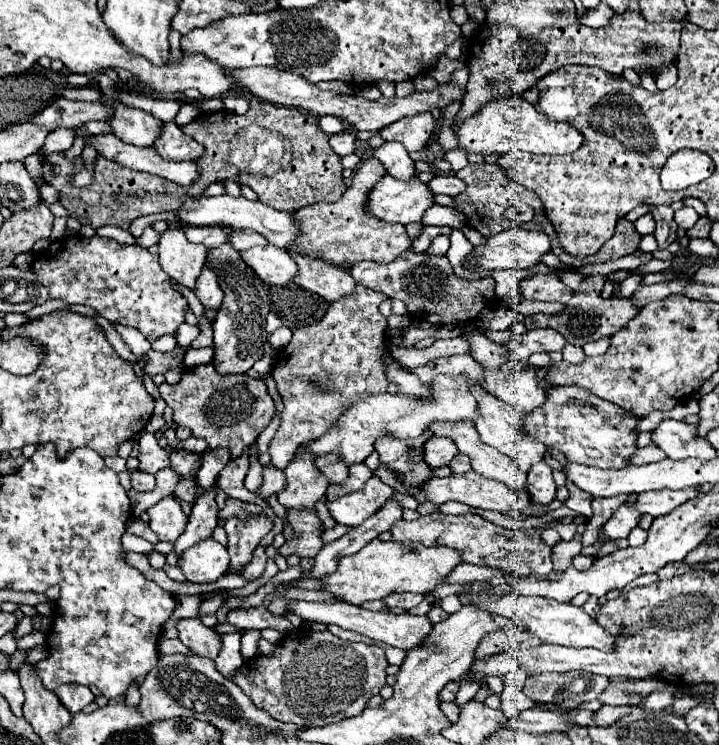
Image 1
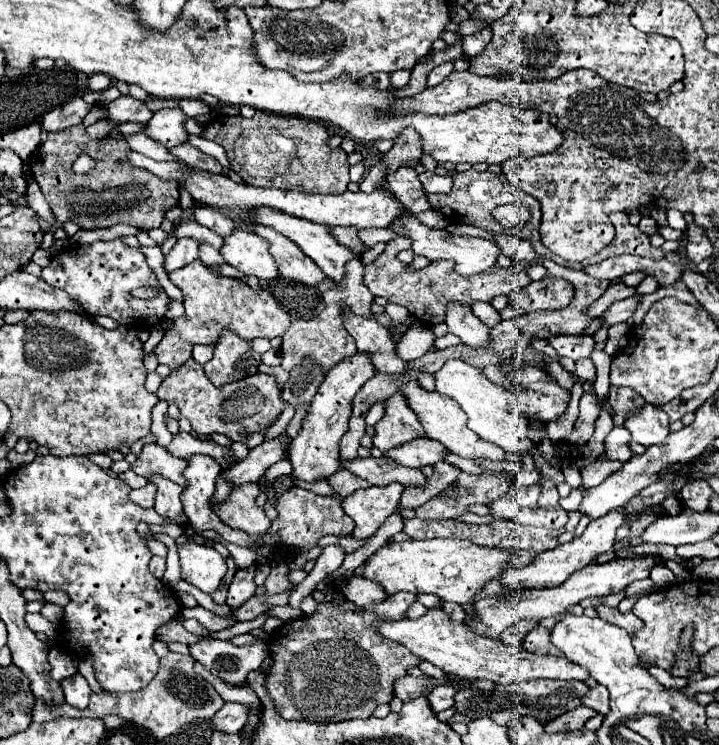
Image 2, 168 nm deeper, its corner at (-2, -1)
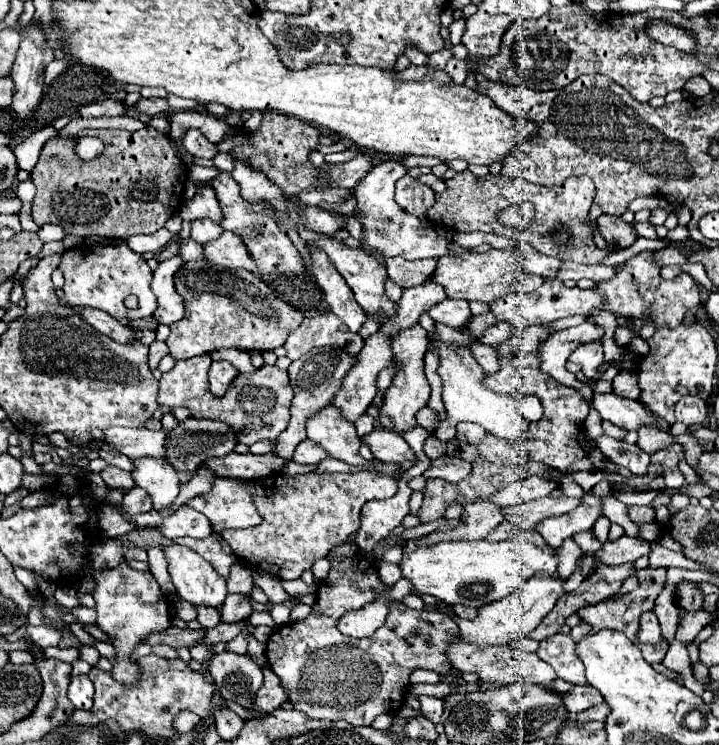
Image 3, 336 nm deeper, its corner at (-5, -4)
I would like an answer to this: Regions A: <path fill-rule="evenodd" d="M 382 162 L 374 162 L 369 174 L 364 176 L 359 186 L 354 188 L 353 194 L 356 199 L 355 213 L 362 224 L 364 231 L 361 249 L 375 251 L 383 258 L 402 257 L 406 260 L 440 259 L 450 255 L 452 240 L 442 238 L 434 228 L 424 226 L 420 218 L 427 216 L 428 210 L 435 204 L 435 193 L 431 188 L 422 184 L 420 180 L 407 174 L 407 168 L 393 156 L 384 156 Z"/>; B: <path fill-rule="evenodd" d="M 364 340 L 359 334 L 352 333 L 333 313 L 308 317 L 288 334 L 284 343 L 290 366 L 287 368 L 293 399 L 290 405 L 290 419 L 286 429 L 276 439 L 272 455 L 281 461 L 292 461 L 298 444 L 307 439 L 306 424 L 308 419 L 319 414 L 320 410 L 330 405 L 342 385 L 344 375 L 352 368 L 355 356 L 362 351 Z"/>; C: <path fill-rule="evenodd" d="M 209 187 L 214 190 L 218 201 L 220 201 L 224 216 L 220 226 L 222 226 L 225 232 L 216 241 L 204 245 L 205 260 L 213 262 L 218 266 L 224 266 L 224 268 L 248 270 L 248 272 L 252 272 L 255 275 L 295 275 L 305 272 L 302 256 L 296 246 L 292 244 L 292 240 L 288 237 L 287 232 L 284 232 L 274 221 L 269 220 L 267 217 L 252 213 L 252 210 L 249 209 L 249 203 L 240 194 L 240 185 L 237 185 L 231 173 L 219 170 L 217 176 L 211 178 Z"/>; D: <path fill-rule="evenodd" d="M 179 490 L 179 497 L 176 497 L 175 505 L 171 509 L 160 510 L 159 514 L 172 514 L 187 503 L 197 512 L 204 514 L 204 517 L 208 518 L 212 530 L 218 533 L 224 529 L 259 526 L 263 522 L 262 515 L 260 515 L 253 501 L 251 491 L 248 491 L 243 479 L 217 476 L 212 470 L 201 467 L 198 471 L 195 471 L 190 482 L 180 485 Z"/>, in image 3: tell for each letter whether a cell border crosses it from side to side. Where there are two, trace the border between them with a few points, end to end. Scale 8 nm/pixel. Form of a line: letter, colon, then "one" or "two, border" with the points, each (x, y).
A: two, border (406, 173), (394, 184), (394, 200), (419, 219)
B: two, border (354, 356), (339, 348), (321, 345), (312, 347), (291, 361)
C: two, border (225, 231), (237, 233), (242, 238), (260, 273)
D: two, border (217, 476), (211, 481), (211, 487), (207, 491), (192, 496), (187, 502)

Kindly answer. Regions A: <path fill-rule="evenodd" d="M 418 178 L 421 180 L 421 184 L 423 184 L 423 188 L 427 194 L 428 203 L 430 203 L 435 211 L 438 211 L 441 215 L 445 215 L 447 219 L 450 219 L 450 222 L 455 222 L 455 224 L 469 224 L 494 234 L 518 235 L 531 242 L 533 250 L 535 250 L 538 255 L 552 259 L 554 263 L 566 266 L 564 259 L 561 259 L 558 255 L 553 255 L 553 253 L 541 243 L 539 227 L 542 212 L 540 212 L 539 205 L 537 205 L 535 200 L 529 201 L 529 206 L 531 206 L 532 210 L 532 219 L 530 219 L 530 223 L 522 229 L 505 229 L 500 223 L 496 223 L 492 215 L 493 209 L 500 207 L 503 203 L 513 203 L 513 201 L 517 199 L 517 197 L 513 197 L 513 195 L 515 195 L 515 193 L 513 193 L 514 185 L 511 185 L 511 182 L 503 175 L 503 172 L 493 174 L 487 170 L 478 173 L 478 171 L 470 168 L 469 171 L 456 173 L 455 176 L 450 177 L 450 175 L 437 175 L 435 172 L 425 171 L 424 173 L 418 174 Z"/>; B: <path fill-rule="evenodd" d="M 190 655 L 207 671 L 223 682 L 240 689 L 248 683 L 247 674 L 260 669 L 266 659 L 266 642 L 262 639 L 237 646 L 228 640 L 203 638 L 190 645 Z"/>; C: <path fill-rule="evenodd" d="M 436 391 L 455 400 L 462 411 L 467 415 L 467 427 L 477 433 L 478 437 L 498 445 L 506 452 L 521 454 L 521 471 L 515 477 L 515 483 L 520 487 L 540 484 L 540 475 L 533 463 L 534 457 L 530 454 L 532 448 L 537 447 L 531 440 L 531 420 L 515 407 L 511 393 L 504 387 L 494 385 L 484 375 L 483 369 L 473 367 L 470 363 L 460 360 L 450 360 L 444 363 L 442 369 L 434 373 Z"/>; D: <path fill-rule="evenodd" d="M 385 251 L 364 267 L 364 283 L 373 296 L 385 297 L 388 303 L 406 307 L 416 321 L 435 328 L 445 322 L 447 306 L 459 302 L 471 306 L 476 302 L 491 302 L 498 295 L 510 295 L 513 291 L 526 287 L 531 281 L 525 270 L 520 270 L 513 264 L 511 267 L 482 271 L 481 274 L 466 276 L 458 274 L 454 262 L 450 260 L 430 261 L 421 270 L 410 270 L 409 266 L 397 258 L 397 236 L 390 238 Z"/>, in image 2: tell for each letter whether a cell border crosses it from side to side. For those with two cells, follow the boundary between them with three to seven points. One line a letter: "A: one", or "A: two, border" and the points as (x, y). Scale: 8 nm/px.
A: two, border (452, 177), (452, 187), (448, 192), (427, 194)
B: one
C: one
D: one

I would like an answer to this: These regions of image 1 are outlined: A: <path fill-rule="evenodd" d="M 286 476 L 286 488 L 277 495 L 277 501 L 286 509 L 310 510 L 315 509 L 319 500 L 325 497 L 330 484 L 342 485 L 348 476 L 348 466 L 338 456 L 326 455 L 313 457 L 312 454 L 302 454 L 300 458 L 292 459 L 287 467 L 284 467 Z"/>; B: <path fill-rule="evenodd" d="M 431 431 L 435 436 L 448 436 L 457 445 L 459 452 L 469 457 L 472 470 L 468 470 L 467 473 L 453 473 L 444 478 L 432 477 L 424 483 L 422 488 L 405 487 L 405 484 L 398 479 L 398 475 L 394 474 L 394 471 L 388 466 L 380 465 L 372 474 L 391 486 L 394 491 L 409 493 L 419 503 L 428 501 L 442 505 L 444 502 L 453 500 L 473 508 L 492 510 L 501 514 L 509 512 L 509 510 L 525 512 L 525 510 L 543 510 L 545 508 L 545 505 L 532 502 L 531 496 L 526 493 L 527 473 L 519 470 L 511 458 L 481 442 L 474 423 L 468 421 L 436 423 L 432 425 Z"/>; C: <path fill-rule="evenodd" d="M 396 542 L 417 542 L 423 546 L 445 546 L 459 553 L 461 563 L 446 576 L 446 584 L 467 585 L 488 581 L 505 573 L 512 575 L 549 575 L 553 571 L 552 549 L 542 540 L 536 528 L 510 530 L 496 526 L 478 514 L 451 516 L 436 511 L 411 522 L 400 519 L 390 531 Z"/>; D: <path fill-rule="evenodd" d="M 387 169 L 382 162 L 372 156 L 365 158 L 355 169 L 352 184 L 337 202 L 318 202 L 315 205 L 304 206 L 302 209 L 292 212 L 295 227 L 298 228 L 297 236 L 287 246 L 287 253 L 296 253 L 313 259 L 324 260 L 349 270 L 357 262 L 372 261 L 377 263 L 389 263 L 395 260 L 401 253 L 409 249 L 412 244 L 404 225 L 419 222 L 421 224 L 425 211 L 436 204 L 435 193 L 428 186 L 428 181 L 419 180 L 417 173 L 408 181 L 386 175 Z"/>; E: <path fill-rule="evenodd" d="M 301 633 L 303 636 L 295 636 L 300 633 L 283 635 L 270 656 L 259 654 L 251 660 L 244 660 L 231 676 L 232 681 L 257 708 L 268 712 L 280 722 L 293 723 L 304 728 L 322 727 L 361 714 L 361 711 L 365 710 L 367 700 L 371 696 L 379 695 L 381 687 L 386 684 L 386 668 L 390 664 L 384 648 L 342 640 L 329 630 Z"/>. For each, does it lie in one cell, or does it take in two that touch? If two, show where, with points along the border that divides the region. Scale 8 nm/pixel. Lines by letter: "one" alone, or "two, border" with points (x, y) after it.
A: two, border (316, 457), (313, 461), (314, 466), (324, 475), (329, 484)
B: two, border (472, 468), (476, 473), (484, 477), (500, 481), (512, 489), (525, 491)
C: two, border (461, 563), (468, 562), (501, 569), (506, 572)
D: two, border (386, 176), (368, 193), (367, 208), (385, 221), (397, 222), (403, 225)
E: one

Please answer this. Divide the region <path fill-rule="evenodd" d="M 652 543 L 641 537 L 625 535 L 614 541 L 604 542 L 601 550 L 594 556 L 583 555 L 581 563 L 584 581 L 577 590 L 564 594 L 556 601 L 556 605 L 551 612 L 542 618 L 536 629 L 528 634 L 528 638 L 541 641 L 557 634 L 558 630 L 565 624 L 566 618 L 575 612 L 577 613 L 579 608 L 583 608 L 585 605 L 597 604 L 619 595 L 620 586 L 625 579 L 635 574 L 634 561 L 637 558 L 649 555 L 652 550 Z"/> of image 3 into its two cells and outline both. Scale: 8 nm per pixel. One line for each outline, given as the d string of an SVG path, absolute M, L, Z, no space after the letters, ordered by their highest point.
M621 536L614 541L604 542L601 550L594 556L582 556L583 576L588 577L599 563L604 565L619 565L634 563L637 558L649 555L652 543L641 537Z
M599 563L597 567L593 569L593 572L590 573L588 577L585 577L577 590L564 594L564 596L561 596L561 598L556 601L556 605L551 612L542 618L540 624L536 626L536 629L528 634L528 638L541 641L544 638L557 634L558 630L565 624L566 618L575 612L577 613L579 608L583 608L585 605L597 604L619 595L620 586L624 583L625 579L632 576L632 574L635 574L633 563L619 565L604 565Z

